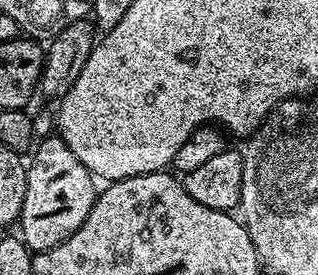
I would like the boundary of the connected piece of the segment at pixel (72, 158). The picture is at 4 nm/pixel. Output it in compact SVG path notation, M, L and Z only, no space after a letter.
M59 135L41 140L31 153L32 162L29 160L26 165L26 195L22 199L18 236L28 250L37 254L58 247L58 243L70 239L70 235L86 223L86 215L90 215L96 202L98 188L94 174L80 162L74 151L70 151L70 147L66 147Z

